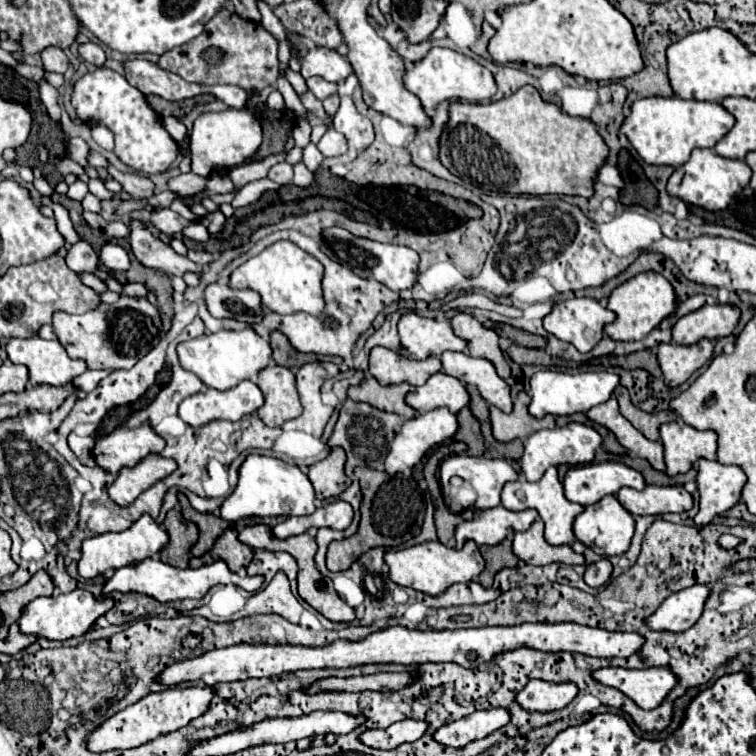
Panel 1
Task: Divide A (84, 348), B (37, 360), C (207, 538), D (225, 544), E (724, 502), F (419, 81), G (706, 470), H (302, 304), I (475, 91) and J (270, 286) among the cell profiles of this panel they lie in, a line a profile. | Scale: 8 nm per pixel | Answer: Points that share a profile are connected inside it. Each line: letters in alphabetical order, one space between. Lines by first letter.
A
B
C
D
E G
F I
H J

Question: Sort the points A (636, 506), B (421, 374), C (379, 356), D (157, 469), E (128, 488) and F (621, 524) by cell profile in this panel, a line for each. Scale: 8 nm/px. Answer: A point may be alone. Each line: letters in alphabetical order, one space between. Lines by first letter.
A
B C
D E
F

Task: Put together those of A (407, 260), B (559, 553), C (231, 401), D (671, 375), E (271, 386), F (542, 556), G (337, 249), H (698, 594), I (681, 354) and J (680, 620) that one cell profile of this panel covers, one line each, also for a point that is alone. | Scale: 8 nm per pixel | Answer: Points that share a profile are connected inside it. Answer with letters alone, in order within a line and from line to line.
A G
B F
C
D I
E
H J

